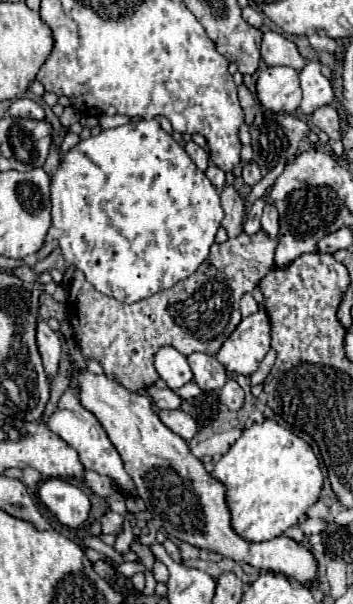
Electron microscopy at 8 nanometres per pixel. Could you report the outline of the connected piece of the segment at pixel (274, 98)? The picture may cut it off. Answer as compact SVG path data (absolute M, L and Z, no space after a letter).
M264 67L258 73L256 93L260 103L274 113L296 113L300 107L300 79L292 67Z

